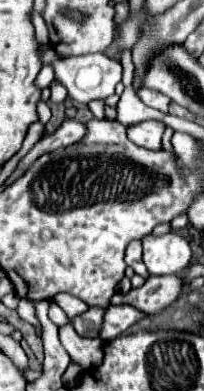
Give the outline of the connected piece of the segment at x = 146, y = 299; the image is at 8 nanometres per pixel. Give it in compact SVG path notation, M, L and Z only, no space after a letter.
M149 276L139 288L131 288L127 294L115 293L112 305L128 304L141 310L143 314L155 314L173 304L183 288L179 276Z

